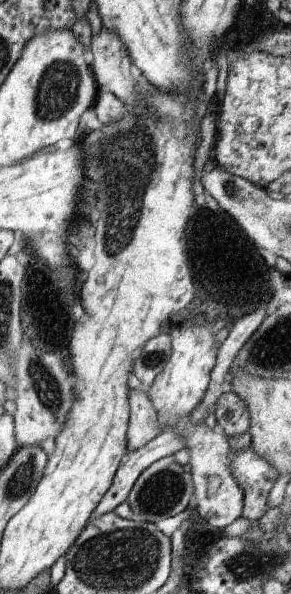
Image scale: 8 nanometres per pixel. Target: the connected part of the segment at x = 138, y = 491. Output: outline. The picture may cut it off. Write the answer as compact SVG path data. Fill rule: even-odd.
M162 457L153 462L136 479L127 501L136 519L156 523L195 505L195 484L191 472L184 470L176 457Z

